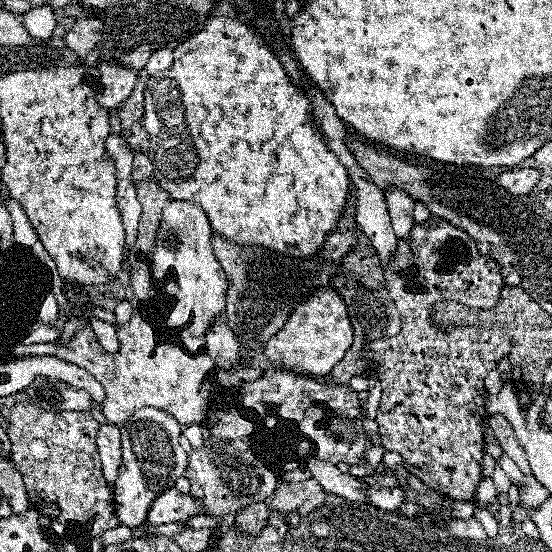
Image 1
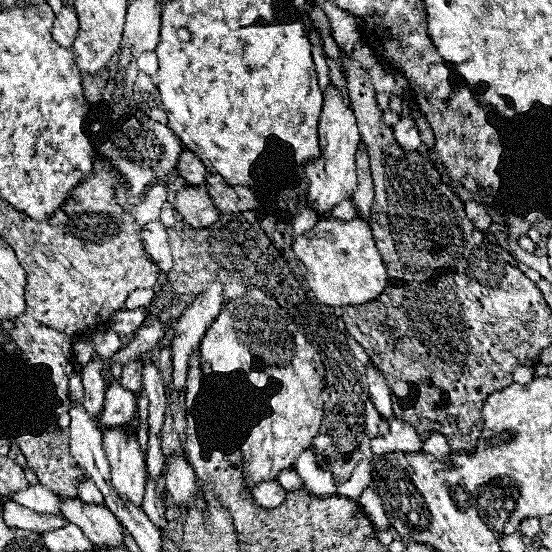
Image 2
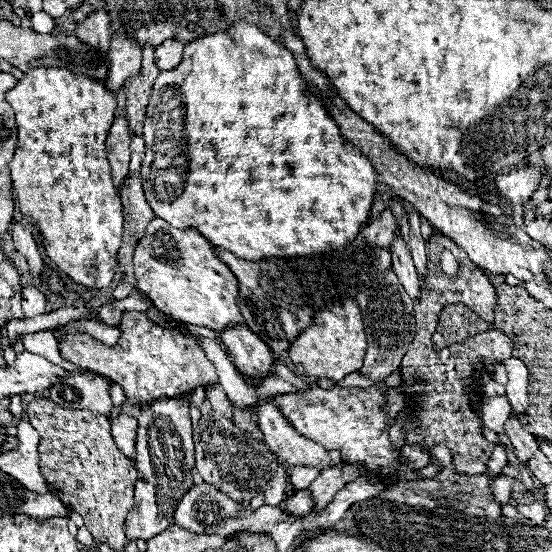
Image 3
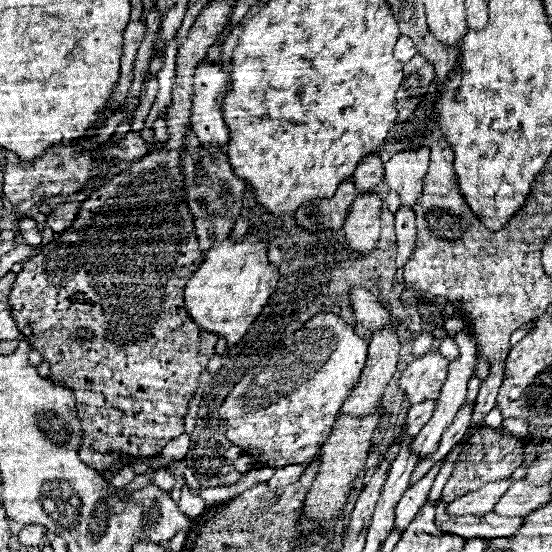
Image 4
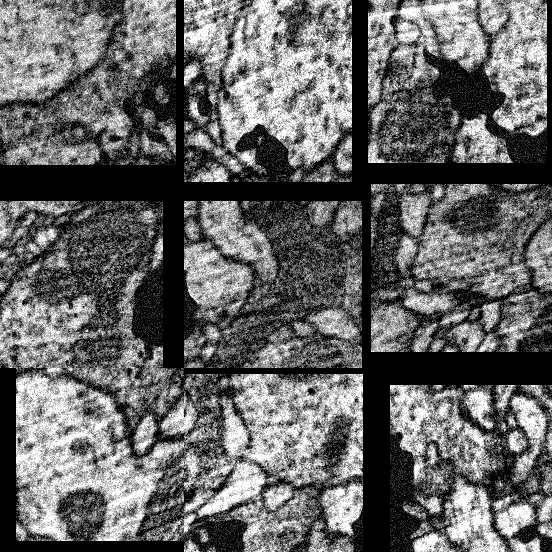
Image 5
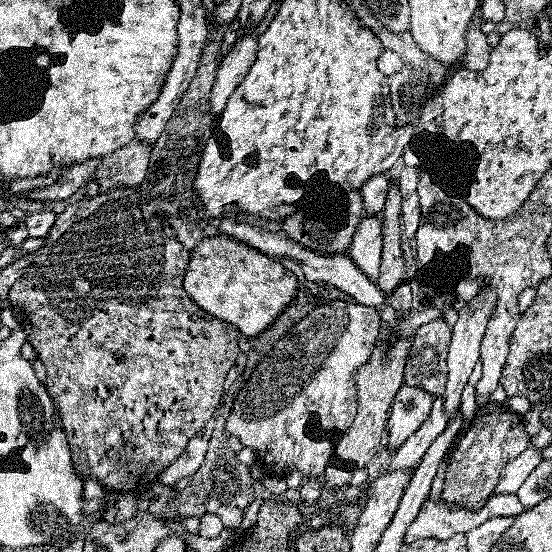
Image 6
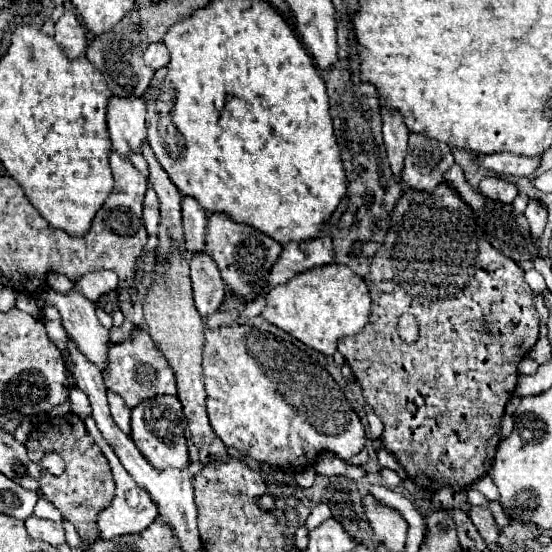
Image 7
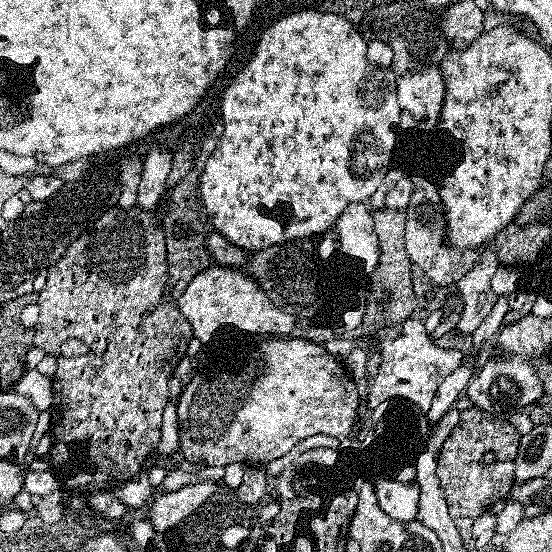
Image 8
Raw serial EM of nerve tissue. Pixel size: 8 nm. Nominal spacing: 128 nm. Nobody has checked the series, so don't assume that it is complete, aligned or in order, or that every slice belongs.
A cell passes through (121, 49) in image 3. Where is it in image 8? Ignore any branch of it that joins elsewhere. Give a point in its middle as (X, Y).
(421, 93)

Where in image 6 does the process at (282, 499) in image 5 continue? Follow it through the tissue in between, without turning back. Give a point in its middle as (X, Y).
(312, 490)

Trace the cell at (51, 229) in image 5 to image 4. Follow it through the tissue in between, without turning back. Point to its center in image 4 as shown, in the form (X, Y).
(61, 218)

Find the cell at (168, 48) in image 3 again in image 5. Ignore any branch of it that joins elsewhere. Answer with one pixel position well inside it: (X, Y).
(408, 32)

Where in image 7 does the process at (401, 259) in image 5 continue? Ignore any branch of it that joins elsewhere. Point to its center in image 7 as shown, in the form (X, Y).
(150, 203)

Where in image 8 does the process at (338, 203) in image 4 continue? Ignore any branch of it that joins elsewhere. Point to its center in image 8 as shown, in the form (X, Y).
(297, 275)

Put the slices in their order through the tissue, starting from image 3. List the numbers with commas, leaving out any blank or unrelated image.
3, 1, 8, 7, 6, 4, 2, 5

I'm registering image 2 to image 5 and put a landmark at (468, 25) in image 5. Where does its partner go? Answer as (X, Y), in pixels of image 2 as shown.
(88, 42)

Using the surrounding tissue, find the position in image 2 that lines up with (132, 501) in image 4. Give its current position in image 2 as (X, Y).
(429, 491)

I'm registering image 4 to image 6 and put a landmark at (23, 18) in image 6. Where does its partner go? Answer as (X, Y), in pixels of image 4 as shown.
(23, 24)

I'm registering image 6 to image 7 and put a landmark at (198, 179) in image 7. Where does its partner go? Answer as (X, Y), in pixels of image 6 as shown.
(365, 169)

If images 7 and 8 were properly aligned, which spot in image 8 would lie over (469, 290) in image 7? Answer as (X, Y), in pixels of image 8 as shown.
(90, 290)

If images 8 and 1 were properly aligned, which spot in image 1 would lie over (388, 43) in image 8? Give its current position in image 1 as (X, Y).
(149, 52)

